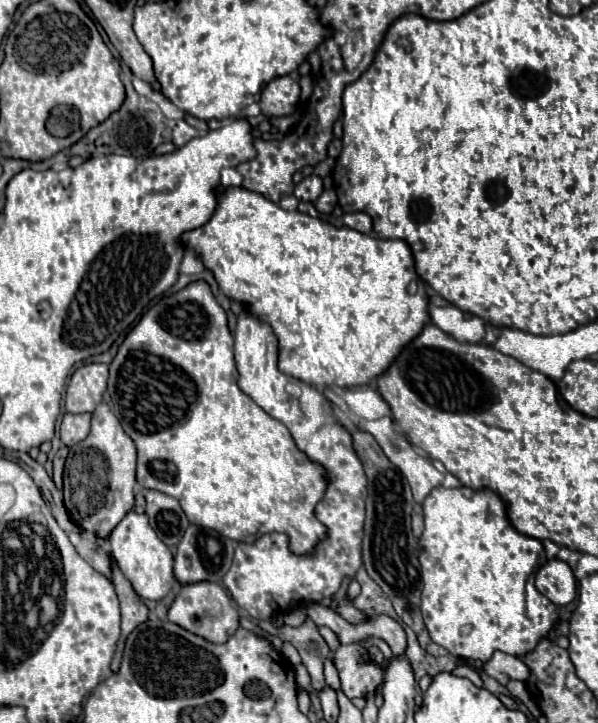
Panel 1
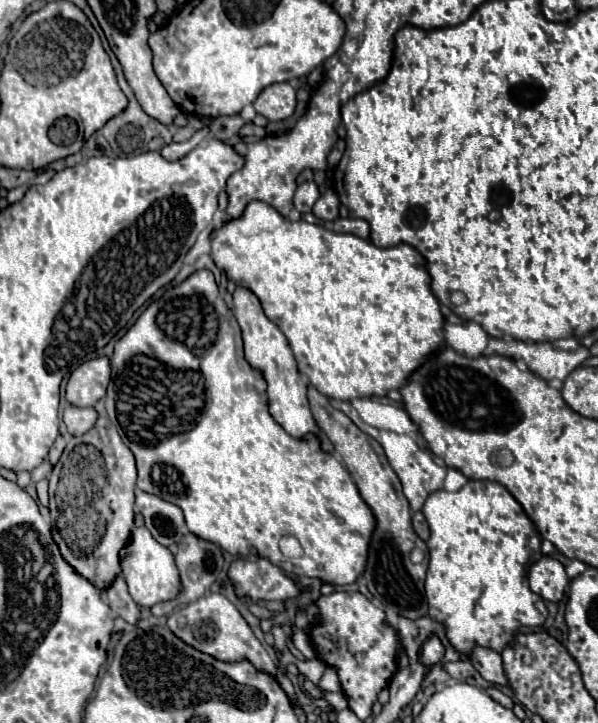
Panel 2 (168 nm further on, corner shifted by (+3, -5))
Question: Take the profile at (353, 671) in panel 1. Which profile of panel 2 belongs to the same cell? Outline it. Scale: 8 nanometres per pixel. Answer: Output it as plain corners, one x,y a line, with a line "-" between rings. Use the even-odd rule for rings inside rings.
327,668
325,674
321,676
317,688
319,688
319,690
325,690
325,692
341,692
341,684
339,684
337,672
335,672
333,668

